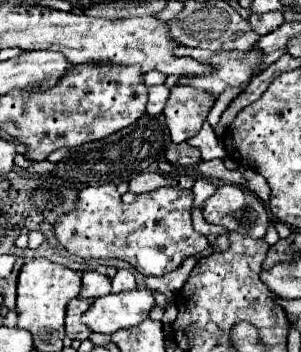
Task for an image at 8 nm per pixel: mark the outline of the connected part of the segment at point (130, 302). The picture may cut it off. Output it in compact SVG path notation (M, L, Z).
M137 287L123 293L109 293L95 299L91 309L83 315L83 323L97 333L115 333L125 327L139 325L155 307L155 291Z

